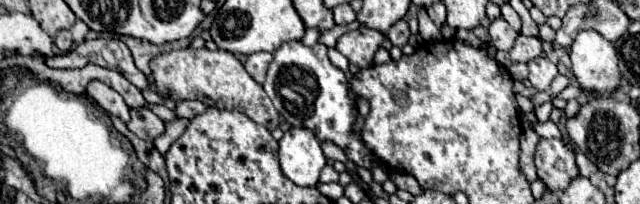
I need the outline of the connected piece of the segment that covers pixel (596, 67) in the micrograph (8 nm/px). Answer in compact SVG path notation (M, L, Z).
M582 30L570 46L572 74L582 90L610 96L622 80L614 46L594 30Z

